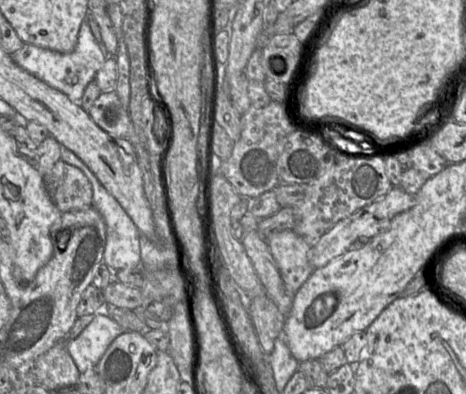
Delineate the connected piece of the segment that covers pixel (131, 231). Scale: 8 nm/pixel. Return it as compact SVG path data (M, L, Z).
M62 146L61 160L81 170L92 185L92 207L94 207L104 219L107 230L107 242L103 262L112 270L140 267L142 263L140 250L141 233L132 219L121 207L119 202L104 188L91 169L74 152Z

